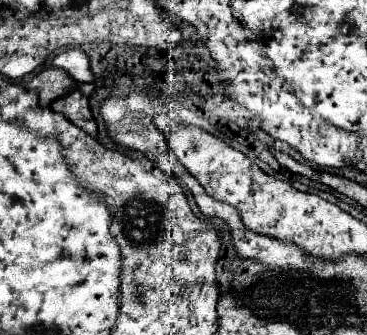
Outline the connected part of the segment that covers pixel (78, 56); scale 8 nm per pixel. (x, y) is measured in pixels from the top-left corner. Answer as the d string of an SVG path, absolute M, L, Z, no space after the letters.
M67 49L53 59L53 67L65 69L79 83L93 83L89 57L81 49Z

